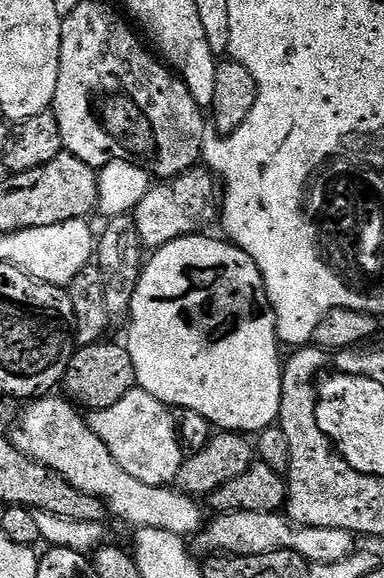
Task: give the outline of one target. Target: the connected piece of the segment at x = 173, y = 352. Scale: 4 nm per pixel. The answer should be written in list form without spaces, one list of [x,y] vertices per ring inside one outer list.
[[[196,234],[169,242],[164,248],[158,249],[152,255],[155,256],[152,260],[150,257],[144,263],[143,271],[139,274],[137,290],[133,294],[133,302],[129,309],[125,345],[129,357],[133,360],[136,385],[144,388],[149,394],[153,394],[153,398],[157,398],[175,410],[181,408],[197,410],[197,414],[204,416],[216,429],[240,434],[258,434],[263,429],[272,427],[280,419],[285,407],[283,394],[285,371],[283,372],[283,364],[279,361],[281,341],[275,332],[275,311],[271,309],[271,303],[267,300],[267,292],[263,288],[261,270],[257,270],[257,262],[253,262],[253,258],[249,258],[249,254],[245,254],[245,250],[241,250],[236,244],[232,244],[223,238],[214,240],[213,237],[207,235],[211,234]]]

